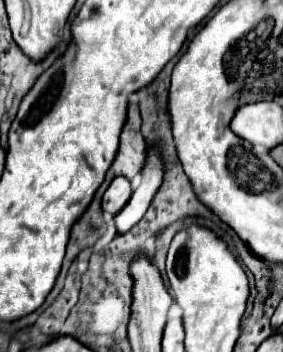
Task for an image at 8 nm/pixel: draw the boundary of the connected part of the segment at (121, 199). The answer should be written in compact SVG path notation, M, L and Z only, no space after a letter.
M117 177L117 179L111 181L109 189L105 191L101 209L107 211L107 213L111 213L111 215L117 215L125 207L125 203L129 201L129 197L131 197L131 185L129 185L129 181L125 177Z

